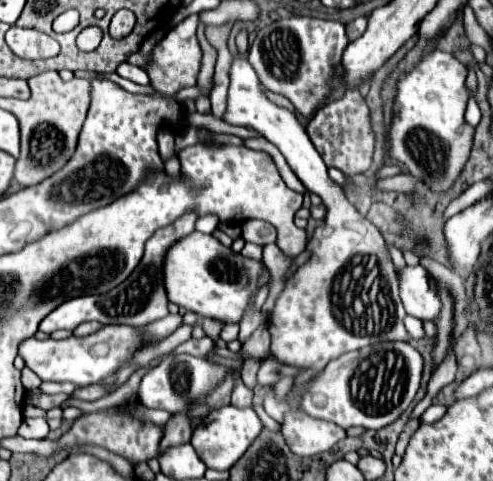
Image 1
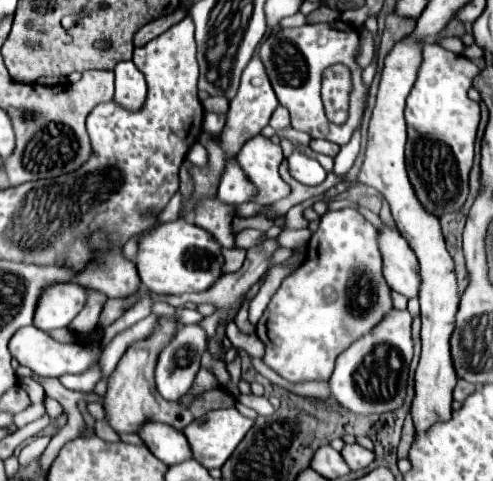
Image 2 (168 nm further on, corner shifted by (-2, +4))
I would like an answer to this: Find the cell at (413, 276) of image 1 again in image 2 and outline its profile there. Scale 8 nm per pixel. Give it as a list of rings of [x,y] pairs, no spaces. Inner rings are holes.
[[[382,225],[378,229],[378,247],[384,261],[382,273],[392,291],[398,291],[408,299],[418,297],[418,259],[414,251],[410,251],[406,239],[402,239],[400,231],[396,227]]]

